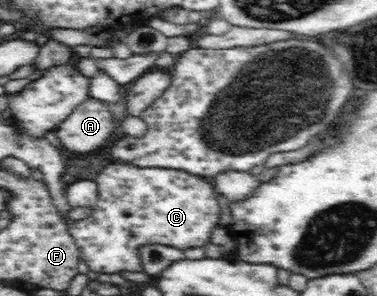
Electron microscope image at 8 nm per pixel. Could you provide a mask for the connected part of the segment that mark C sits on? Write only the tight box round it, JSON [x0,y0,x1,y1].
[69,163,221,274]

